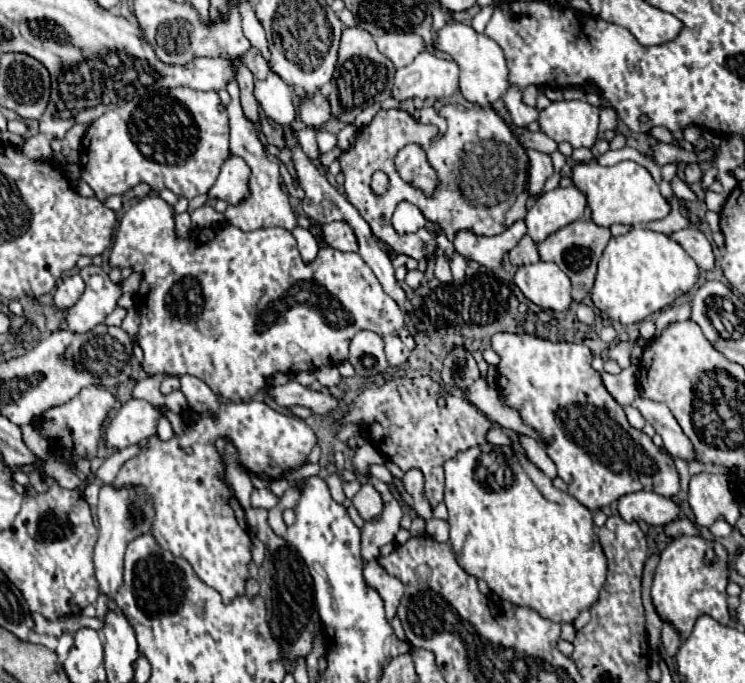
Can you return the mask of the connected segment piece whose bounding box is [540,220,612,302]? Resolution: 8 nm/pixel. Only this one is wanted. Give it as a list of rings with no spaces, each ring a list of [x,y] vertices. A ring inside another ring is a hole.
[[[576,220],[568,226],[560,228],[560,232],[548,236],[544,242],[540,242],[540,258],[558,264],[558,268],[570,278],[574,302],[582,302],[582,298],[592,292],[596,264],[610,238],[612,238],[612,234],[608,228],[596,226],[594,222],[586,222],[586,220]]]

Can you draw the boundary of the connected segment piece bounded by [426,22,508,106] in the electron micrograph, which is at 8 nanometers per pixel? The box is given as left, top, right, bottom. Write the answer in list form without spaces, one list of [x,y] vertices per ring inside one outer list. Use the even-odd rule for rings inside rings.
[[[448,22],[444,28],[434,32],[434,42],[426,44],[426,50],[430,54],[442,50],[452,56],[452,60],[460,66],[460,92],[468,102],[488,106],[506,94],[508,68],[504,52],[494,40],[484,34],[478,34],[472,26],[466,26],[462,22]]]

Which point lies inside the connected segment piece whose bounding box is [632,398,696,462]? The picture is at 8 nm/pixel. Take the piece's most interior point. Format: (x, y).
(678, 445)

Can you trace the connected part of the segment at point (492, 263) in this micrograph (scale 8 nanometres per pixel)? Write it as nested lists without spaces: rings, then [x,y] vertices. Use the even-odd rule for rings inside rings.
[[[516,222],[496,236],[478,236],[472,232],[458,232],[454,238],[454,248],[464,260],[474,260],[488,270],[502,266],[502,258],[522,240],[526,234],[526,224]]]

